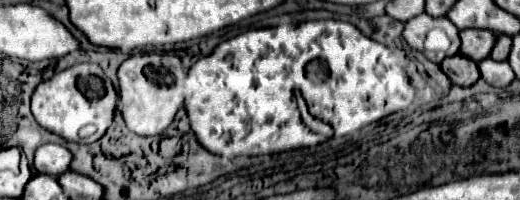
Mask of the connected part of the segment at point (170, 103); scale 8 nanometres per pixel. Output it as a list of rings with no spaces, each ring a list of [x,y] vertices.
[[[135,54],[121,64],[117,74],[121,86],[119,110],[127,128],[139,136],[161,134],[175,120],[177,110],[183,106],[185,70],[181,60],[173,54]]]

